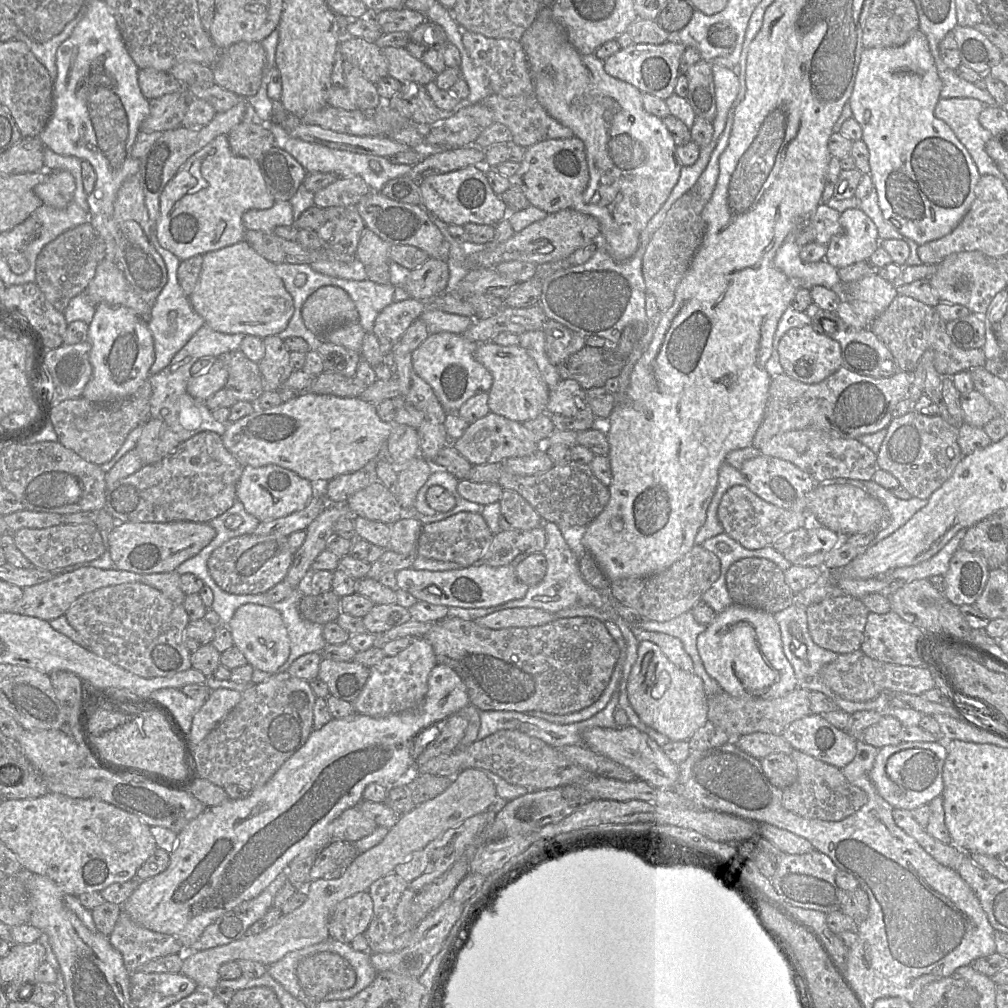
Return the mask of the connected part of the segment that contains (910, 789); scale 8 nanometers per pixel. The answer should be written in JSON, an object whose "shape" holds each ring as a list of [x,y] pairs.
{"shape":[[[945,741],[901,742],[879,749],[871,771],[871,780],[879,793],[894,809],[913,811],[929,804],[943,790],[943,766],[948,752]]]}

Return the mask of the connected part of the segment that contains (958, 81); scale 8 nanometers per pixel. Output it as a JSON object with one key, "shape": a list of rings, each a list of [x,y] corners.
{"shape":[[[941,57],[935,61],[938,75],[942,81],[941,98],[975,98],[987,106],[996,105],[995,99],[987,90],[978,88],[974,83],[960,78],[955,70],[947,67]]]}

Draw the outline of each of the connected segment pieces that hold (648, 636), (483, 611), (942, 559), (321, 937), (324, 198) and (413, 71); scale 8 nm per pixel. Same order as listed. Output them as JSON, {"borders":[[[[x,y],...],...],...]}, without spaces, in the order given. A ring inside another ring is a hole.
{"borders":[[[[634,628],[633,633],[638,641],[649,640],[656,644],[670,662],[680,669],[694,673],[694,665],[691,657],[686,653],[680,639],[661,632],[652,632],[641,628]]],[[[544,521],[543,528],[546,533],[546,545],[541,553],[544,554],[547,560],[547,572],[542,581],[529,586],[526,595],[521,599],[511,600],[504,604],[487,608],[461,608],[453,606],[449,607],[447,616],[463,620],[474,620],[509,608],[538,608],[550,613],[578,606],[601,608],[604,605],[601,592],[588,585],[583,579],[579,570],[579,559],[566,543],[559,526],[554,522]]],[[[961,529],[955,536],[933,557],[915,566],[895,568],[890,572],[890,578],[902,579],[906,583],[913,580],[928,579],[934,575],[945,575],[949,569],[950,559],[960,548],[960,542],[966,534],[967,529]]],[[[467,768],[460,771],[442,793],[400,815],[383,840],[367,851],[359,852],[345,867],[340,878],[333,880],[321,878],[311,881],[306,887],[306,901],[291,913],[282,915],[274,926],[258,934],[243,936],[229,944],[188,951],[189,953],[184,955],[180,972],[195,981],[200,989],[214,990],[220,980],[219,968],[226,962],[251,960],[269,966],[288,952],[325,941],[329,938],[329,917],[338,902],[358,892],[367,891],[374,881],[392,873],[398,864],[415,851],[422,849],[446,830],[458,826],[467,818],[492,809],[497,800],[495,785],[484,770]]],[[[338,177],[334,182],[314,193],[314,206],[326,209],[333,206],[356,206],[372,190],[359,177]]],[[[385,47],[382,54],[388,62],[388,76],[403,83],[415,82],[426,86],[437,74],[401,47]]]]}

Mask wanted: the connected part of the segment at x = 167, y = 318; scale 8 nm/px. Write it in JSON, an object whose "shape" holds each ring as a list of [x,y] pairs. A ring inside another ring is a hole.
{"shape":[[[150,227],[150,240],[164,260],[167,269],[167,282],[160,294],[157,296],[153,306],[148,327],[154,341],[155,360],[150,367],[149,374],[154,375],[163,370],[171,361],[173,356],[179,351],[196,331],[205,324],[203,317],[198,314],[177,278],[177,270],[181,260],[172,252],[161,246],[157,239],[155,228]]]}

